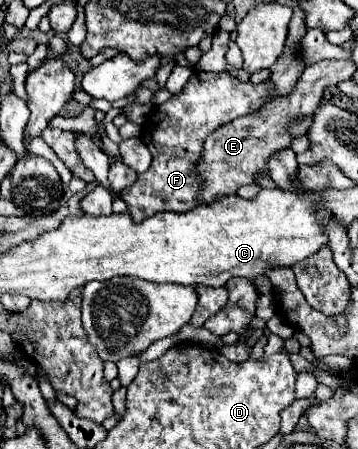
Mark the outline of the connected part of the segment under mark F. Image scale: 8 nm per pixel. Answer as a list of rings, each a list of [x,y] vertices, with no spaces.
[[[195,71],[181,93],[173,95],[173,99],[161,107],[155,107],[141,127],[141,141],[153,155],[151,167],[121,195],[129,205],[131,217],[141,221],[157,211],[185,213],[191,211],[191,207],[197,207],[201,177],[195,165],[203,155],[205,139],[223,123],[231,123],[233,119],[255,111],[255,107],[259,107],[259,99],[263,99],[267,91],[271,91],[271,83],[267,81],[253,85],[251,81],[239,81],[229,73]]]

